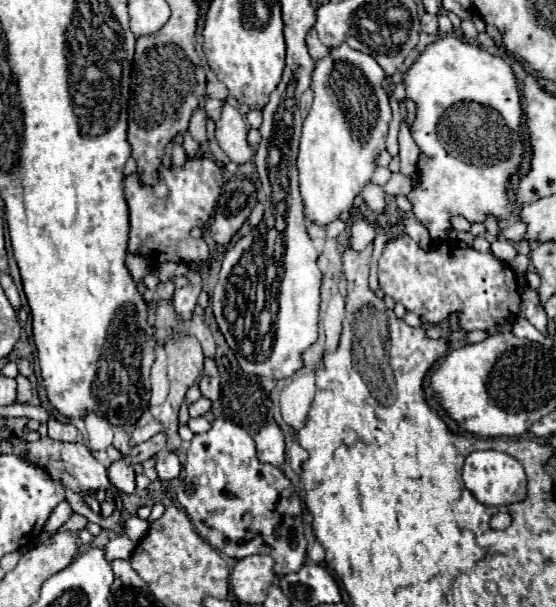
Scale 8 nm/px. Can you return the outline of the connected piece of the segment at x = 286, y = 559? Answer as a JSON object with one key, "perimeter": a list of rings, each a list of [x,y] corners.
{"perimeter":[[[214,420],[206,434],[196,434],[186,456],[186,478],[178,488],[178,502],[188,514],[192,526],[212,548],[230,558],[244,558],[250,554],[270,554],[276,560],[274,572],[278,576],[298,572],[306,558],[306,538],[302,530],[302,506],[294,494],[292,482],[280,468],[258,460],[252,436],[234,422]]]}

